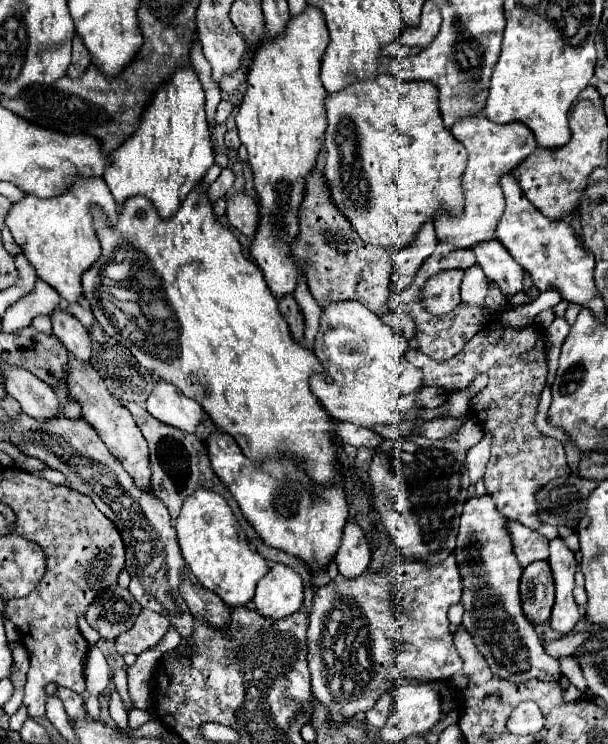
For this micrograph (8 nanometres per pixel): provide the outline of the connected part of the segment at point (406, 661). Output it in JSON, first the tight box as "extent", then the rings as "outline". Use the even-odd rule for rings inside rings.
{"extent":[307,556,463,718],"outline":[[[449,556],[439,566],[393,562],[387,570],[379,574],[361,574],[355,580],[345,580],[337,576],[327,586],[319,588],[313,598],[313,610],[309,614],[307,630],[307,660],[311,670],[311,688],[317,700],[321,700],[331,714],[343,714],[353,718],[357,712],[367,712],[375,706],[377,698],[393,688],[395,678],[415,678],[415,680],[441,680],[451,678],[463,668],[463,660],[453,646],[453,636],[449,632],[447,610],[461,598],[461,576],[457,572],[455,556]],[[401,584],[403,594],[403,614],[397,614],[391,602],[393,588]]]}

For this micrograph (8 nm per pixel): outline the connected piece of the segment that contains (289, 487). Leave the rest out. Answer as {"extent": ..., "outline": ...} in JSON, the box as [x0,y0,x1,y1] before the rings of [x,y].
{"extent":[207,432,349,572],"outline":[[[213,432],[209,436],[207,450],[213,472],[217,472],[221,482],[229,488],[243,516],[255,528],[265,546],[303,560],[313,572],[321,572],[329,566],[339,550],[343,528],[349,518],[343,478],[337,478],[335,486],[319,494],[309,476],[305,476],[305,472],[301,472],[301,468],[291,460],[281,458],[261,464],[251,462],[243,456],[231,436],[225,436],[223,432]]]}

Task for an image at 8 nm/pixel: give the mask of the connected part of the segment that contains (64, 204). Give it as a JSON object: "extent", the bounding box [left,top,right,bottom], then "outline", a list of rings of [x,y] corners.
{"extent":[5,178,117,304],"outline":[[[77,178],[71,192],[49,200],[41,200],[37,196],[27,194],[25,200],[21,200],[21,204],[15,204],[5,218],[5,224],[9,226],[15,242],[21,246],[25,258],[35,268],[37,278],[53,286],[59,296],[69,304],[79,302],[83,298],[81,276],[101,256],[101,244],[93,226],[91,206],[99,206],[109,216],[111,226],[117,224],[117,204],[105,180],[97,178]]]}

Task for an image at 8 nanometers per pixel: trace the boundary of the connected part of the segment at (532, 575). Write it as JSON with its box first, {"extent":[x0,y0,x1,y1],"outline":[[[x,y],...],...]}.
{"extent":[519,562,555,626],"outline":[[[533,562],[527,568],[523,568],[519,594],[525,618],[533,626],[547,624],[555,596],[553,576],[547,562]]]}

